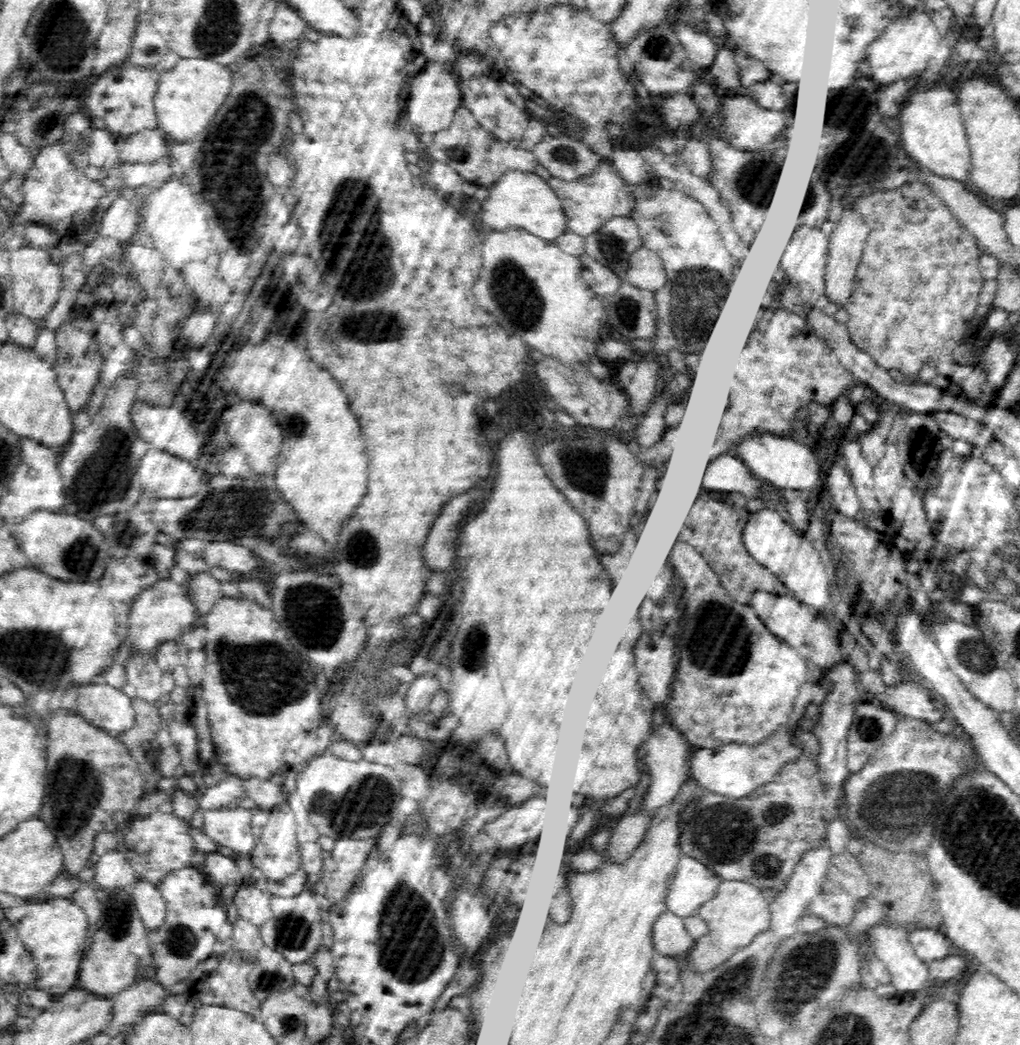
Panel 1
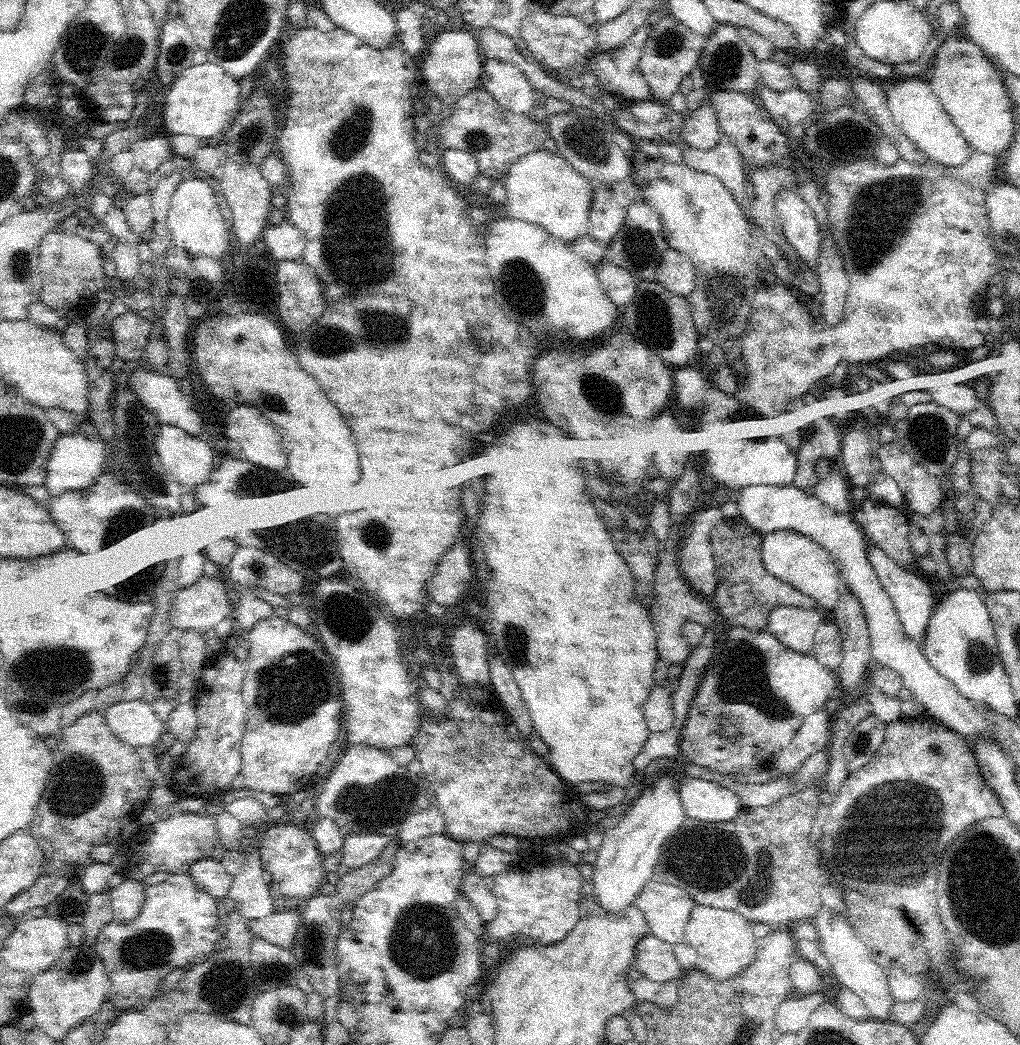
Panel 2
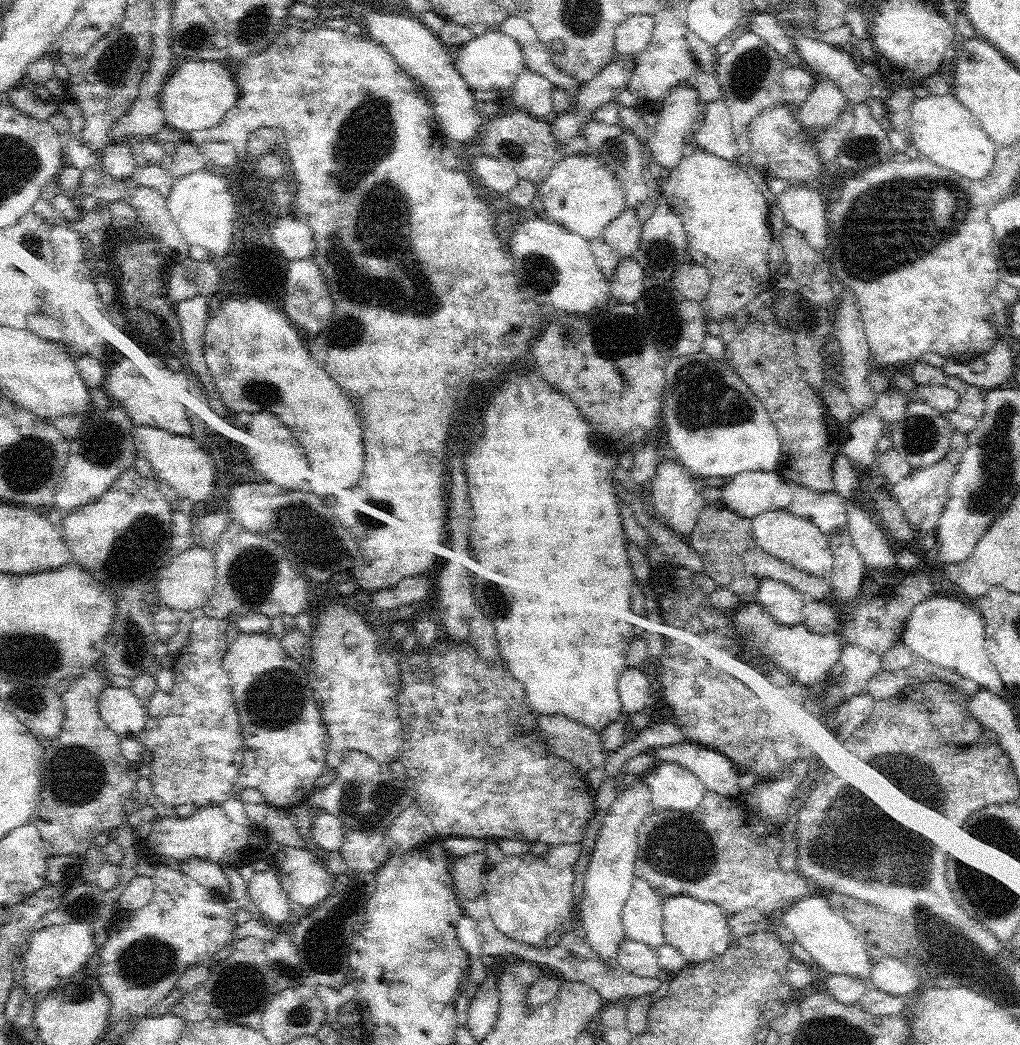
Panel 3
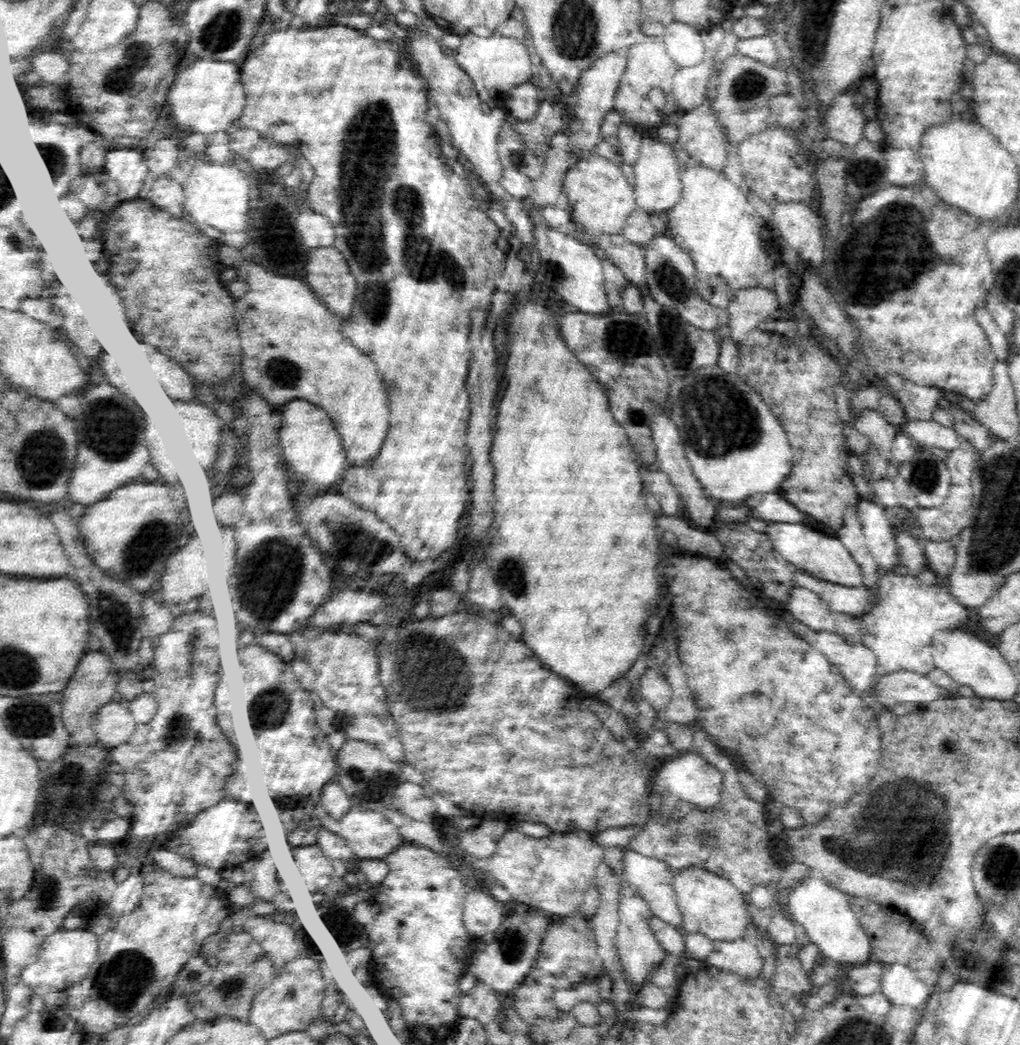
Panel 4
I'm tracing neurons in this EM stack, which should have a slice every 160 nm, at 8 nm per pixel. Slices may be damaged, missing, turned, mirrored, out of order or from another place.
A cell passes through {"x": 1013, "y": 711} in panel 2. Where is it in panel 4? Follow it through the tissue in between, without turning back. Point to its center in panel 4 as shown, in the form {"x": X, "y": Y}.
{"x": 974, "y": 664}

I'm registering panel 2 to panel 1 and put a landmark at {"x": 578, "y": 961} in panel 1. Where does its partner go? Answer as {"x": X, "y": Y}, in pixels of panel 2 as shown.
{"x": 570, "y": 970}

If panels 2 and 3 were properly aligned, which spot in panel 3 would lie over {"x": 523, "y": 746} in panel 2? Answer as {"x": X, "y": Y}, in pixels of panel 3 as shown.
{"x": 505, "y": 732}

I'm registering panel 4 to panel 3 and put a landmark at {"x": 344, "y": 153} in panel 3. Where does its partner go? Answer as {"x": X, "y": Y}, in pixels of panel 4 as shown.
{"x": 361, "y": 146}

